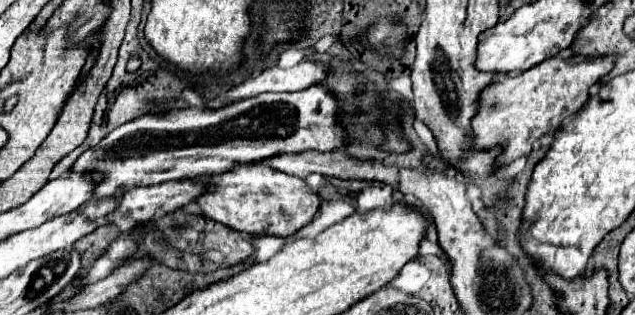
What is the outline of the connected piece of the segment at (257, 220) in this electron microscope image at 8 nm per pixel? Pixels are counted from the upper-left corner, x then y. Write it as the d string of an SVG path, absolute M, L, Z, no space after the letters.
M237 165L229 173L201 179L215 185L213 191L203 193L197 199L205 217L247 235L289 237L311 223L321 205L319 193L315 193L303 179L275 171L267 165Z

